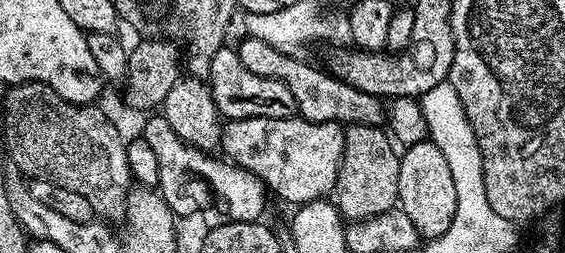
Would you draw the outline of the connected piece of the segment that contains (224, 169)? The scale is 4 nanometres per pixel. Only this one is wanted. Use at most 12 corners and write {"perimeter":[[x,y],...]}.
{"perimeter":[[162,113],[141,138],[176,216],[206,195],[219,223],[254,223],[269,200],[255,174],[185,143]]}

